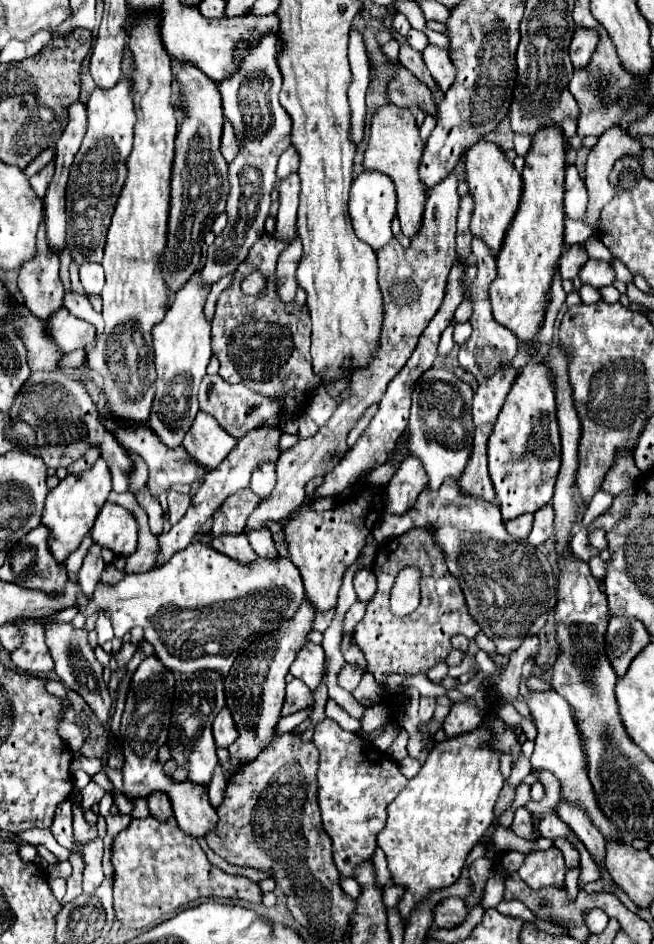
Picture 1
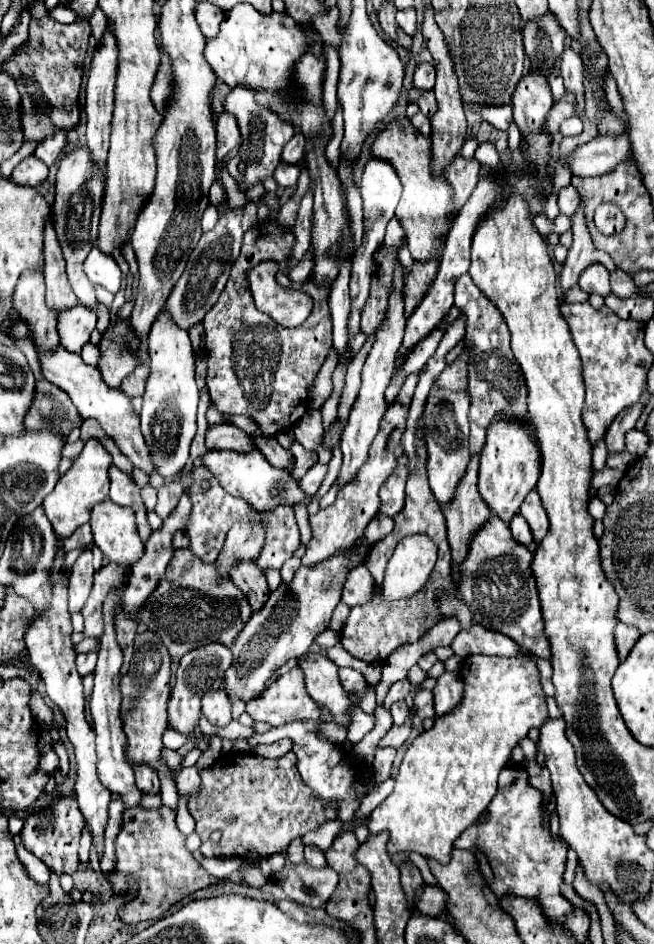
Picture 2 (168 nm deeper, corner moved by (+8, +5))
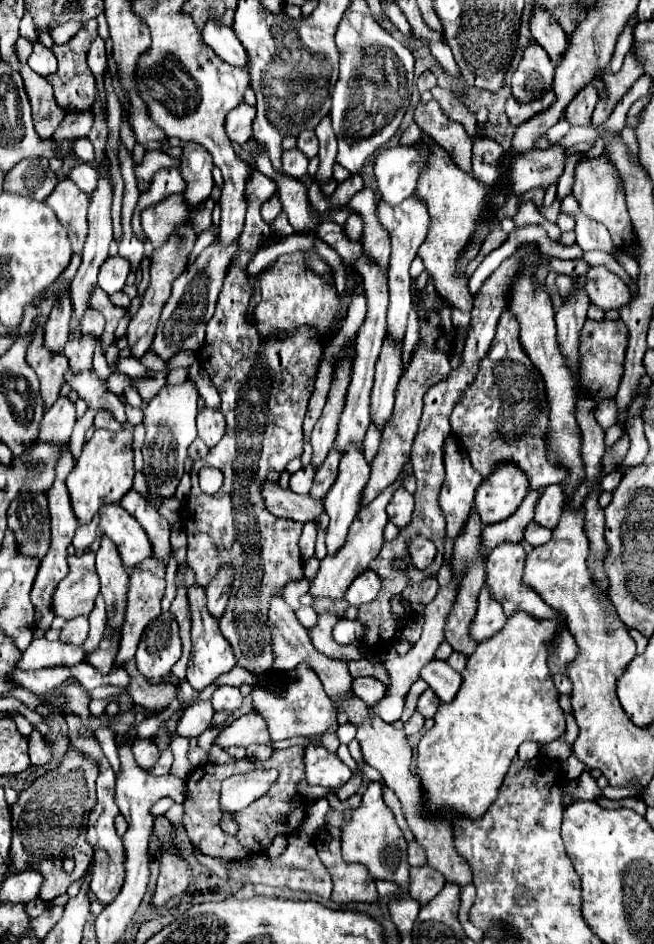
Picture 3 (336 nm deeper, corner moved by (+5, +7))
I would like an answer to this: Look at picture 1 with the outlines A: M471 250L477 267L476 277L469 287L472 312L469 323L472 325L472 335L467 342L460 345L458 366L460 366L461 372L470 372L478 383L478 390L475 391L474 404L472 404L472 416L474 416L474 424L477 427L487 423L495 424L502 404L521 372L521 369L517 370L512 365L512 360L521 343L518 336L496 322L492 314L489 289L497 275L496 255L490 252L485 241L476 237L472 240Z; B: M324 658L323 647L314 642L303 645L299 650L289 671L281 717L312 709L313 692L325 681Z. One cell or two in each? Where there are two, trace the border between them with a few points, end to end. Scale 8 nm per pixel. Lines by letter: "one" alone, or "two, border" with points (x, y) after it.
A: one
B: two, border (290, 678), (295, 677), (299, 679), (312, 692)

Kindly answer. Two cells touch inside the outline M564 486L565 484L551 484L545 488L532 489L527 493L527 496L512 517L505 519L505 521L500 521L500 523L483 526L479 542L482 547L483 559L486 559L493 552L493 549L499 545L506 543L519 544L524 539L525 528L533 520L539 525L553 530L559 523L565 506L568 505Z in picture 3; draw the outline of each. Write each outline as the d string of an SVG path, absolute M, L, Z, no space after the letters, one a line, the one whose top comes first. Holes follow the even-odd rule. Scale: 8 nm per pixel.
M551 484L543 488L540 500L536 503L534 520L549 530L557 526L565 506L568 505L564 486L565 484Z
M543 488L530 490L512 517L500 521L500 523L483 526L479 542L482 547L483 559L486 559L499 545L519 544L524 539L525 528L534 520L536 503L540 500L542 492Z

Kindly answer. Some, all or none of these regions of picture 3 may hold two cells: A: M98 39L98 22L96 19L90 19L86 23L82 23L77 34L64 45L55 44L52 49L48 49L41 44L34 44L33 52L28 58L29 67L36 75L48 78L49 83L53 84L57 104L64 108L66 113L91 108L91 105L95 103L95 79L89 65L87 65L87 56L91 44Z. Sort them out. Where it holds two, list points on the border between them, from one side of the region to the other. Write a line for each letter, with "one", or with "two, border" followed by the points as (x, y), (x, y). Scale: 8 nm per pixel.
A: two, border (52, 49), (52, 53), (57, 61), (57, 68), (53, 74), (47, 77)

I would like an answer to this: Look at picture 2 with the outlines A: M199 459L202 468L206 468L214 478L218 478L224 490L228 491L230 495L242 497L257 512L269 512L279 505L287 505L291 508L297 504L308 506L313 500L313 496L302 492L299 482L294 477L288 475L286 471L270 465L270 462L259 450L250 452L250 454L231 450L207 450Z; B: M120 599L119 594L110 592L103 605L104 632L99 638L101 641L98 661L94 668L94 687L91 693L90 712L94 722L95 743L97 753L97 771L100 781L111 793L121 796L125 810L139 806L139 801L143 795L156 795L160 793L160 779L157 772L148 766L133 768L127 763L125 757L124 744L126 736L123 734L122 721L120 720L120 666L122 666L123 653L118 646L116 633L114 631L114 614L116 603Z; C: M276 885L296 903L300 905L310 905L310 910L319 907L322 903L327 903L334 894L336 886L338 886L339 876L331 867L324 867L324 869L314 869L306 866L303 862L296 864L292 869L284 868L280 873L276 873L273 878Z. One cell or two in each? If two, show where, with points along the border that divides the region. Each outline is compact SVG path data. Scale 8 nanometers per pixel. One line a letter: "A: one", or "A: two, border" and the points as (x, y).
A: one
B: two, border (133, 768), (135, 786), (143, 794)
C: one

